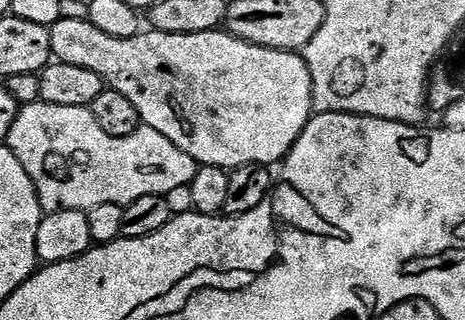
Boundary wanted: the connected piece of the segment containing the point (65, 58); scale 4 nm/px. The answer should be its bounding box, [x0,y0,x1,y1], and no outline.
[51,18,315,170]

